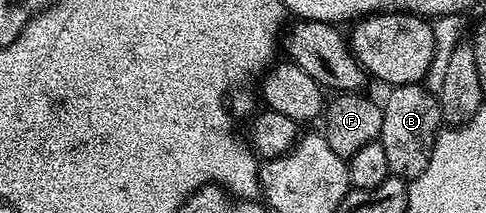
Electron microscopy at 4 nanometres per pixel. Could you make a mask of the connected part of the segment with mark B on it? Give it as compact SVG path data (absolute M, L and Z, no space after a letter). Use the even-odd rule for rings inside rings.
M426 85L397 86L390 93L387 102L382 103L383 123L379 143L385 148L392 175L410 180L421 176L421 172L425 172L425 164L429 164L429 156L443 122L443 113L438 97Z

